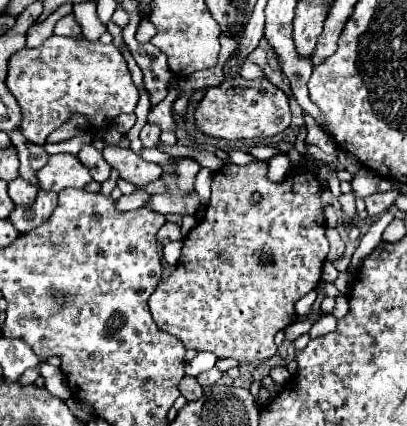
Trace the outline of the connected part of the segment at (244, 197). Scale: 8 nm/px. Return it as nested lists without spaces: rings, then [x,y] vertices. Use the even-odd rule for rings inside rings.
[[[252,160],[244,166],[224,164],[214,172],[212,198],[206,206],[206,216],[188,232],[174,274],[154,290],[148,302],[158,328],[182,340],[186,348],[208,350],[214,352],[216,358],[262,362],[274,356],[276,332],[296,320],[294,304],[320,284],[322,266],[330,250],[322,190],[316,172],[298,166],[290,168],[282,182],[270,182],[268,160]],[[252,192],[260,192],[262,200],[258,204],[252,204]]]

